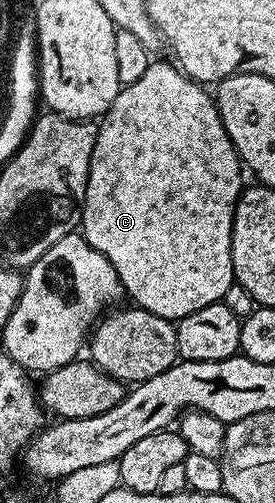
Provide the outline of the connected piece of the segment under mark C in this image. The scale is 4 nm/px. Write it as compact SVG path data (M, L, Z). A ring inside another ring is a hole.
M150 61L147 72L135 80L135 84L122 86L115 96L111 108L100 119L96 127L97 139L91 152L91 164L86 180L84 205L81 208L80 233L115 268L121 281L121 289L126 295L134 298L140 309L151 312L155 316L163 316L170 320L180 320L191 316L191 312L199 312L199 308L207 308L211 304L222 301L227 292L235 284L233 261L231 260L231 236L233 235L233 217L237 202L241 198L243 183L243 163L237 156L237 150L231 144L227 132L223 128L223 120L217 111L217 104L212 93L209 94L204 85L193 81L188 74L182 72L172 61Z

